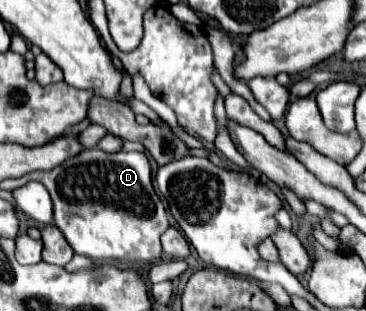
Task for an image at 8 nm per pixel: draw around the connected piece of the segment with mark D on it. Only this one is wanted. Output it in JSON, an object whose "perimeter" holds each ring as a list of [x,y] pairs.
{"perimeter":[[[95,147],[75,155],[53,171],[37,171],[23,179],[39,181],[47,187],[53,199],[55,225],[63,231],[75,253],[93,261],[151,261],[161,257],[159,237],[167,231],[169,219],[153,189],[151,163],[145,153],[105,153]]]}

